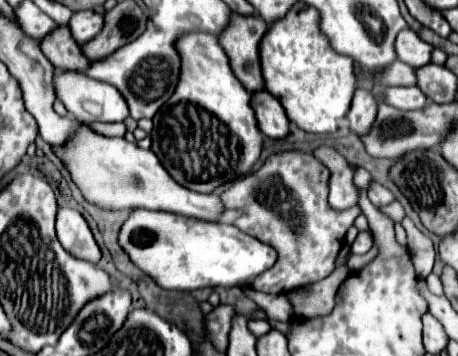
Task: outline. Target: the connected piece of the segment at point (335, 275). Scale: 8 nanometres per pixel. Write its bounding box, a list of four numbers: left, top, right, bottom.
[288,265,348,317]

